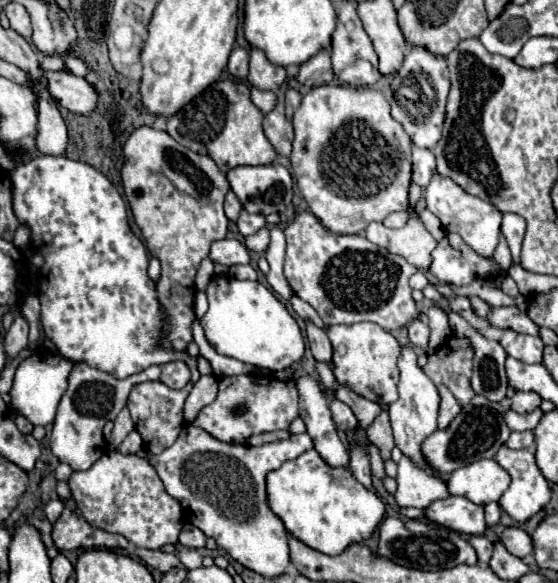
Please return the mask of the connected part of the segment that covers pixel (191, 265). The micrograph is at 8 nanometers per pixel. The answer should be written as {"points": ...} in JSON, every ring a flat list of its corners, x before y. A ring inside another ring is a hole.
{"points":[[140,126,130,134,124,144,124,156,122,184,130,210,142,230,148,252,162,264,156,290,170,322,170,332,162,344,174,350,186,350,192,342,194,276,200,262,208,258,210,244,226,238,228,218,224,214,224,196,230,184,210,156,200,156,184,148,168,132,152,126]]}

